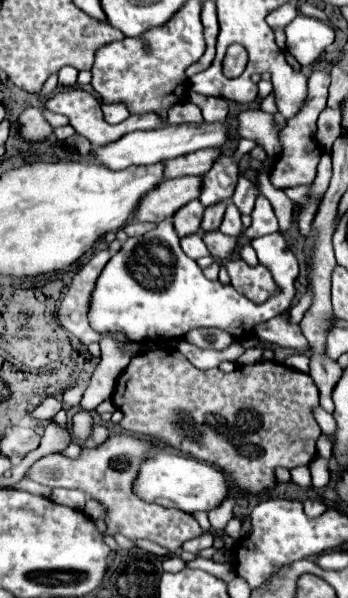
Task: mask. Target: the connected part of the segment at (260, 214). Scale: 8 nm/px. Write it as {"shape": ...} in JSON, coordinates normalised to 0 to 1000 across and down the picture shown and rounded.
{"shape":[[[741,324],[736,344],[724,355],[724,378],[701,385],[701,395],[707,398],[741,398],[741,395],[782,391],[782,388],[799,388],[799,368],[787,361],[782,341],[753,324]]]}

